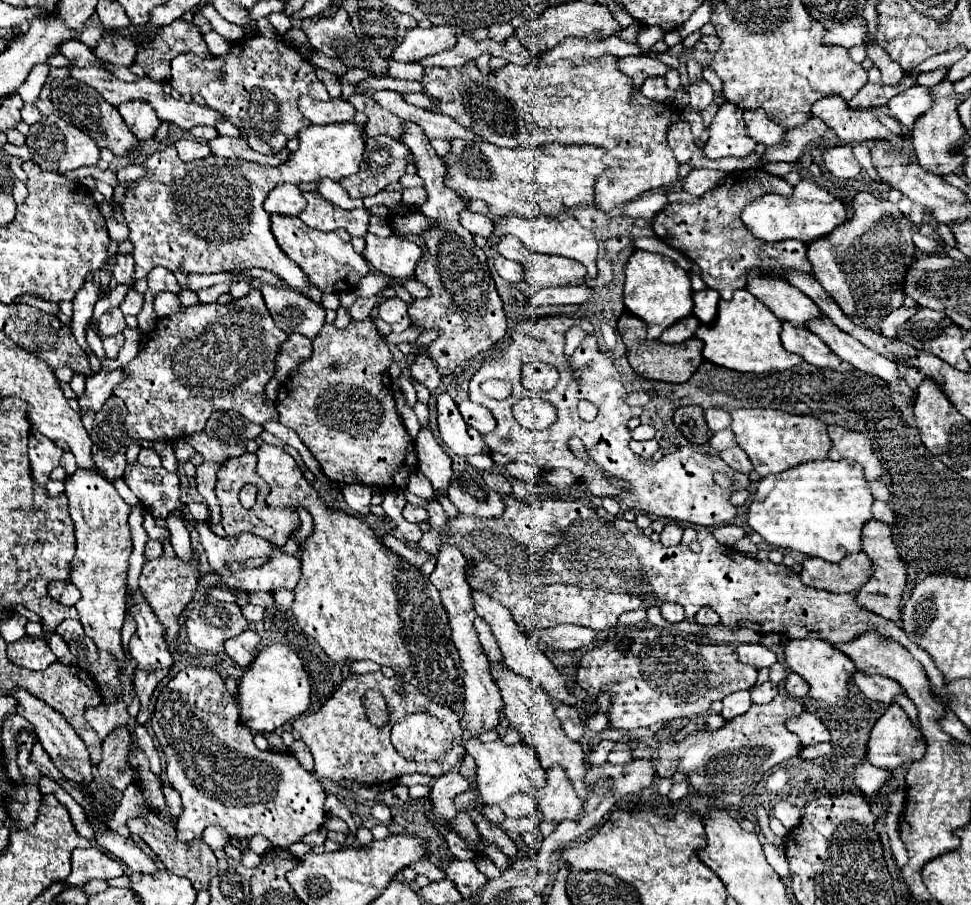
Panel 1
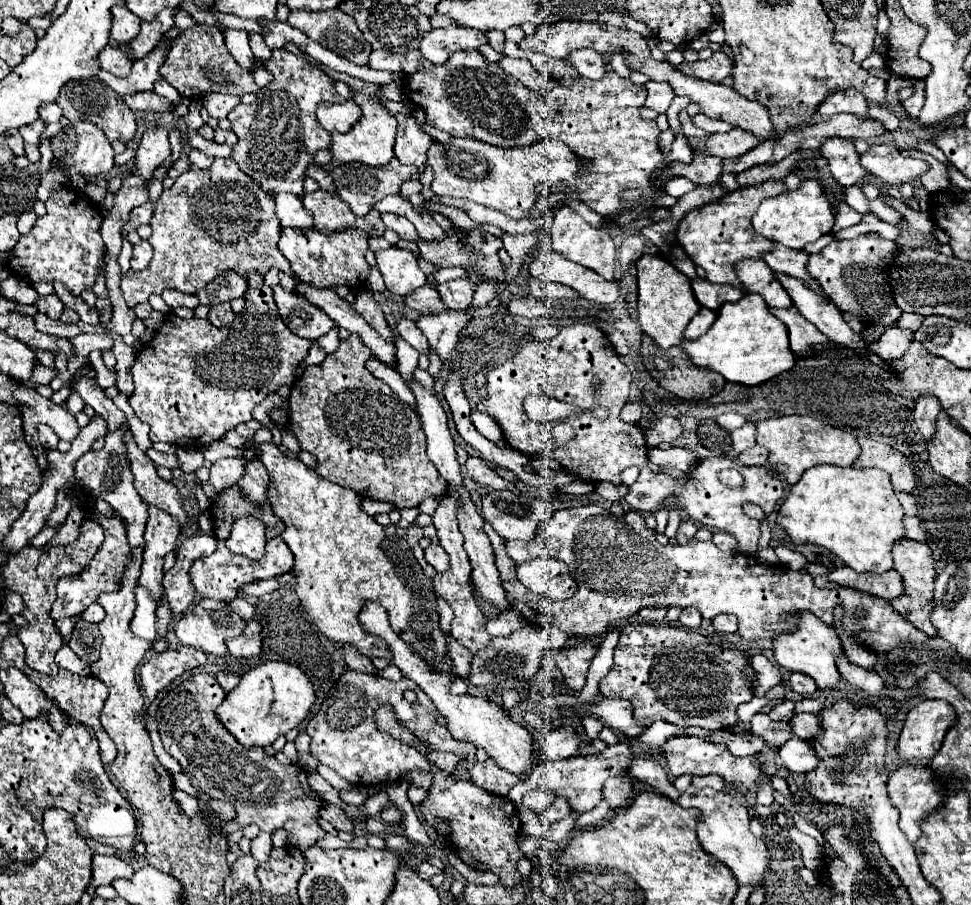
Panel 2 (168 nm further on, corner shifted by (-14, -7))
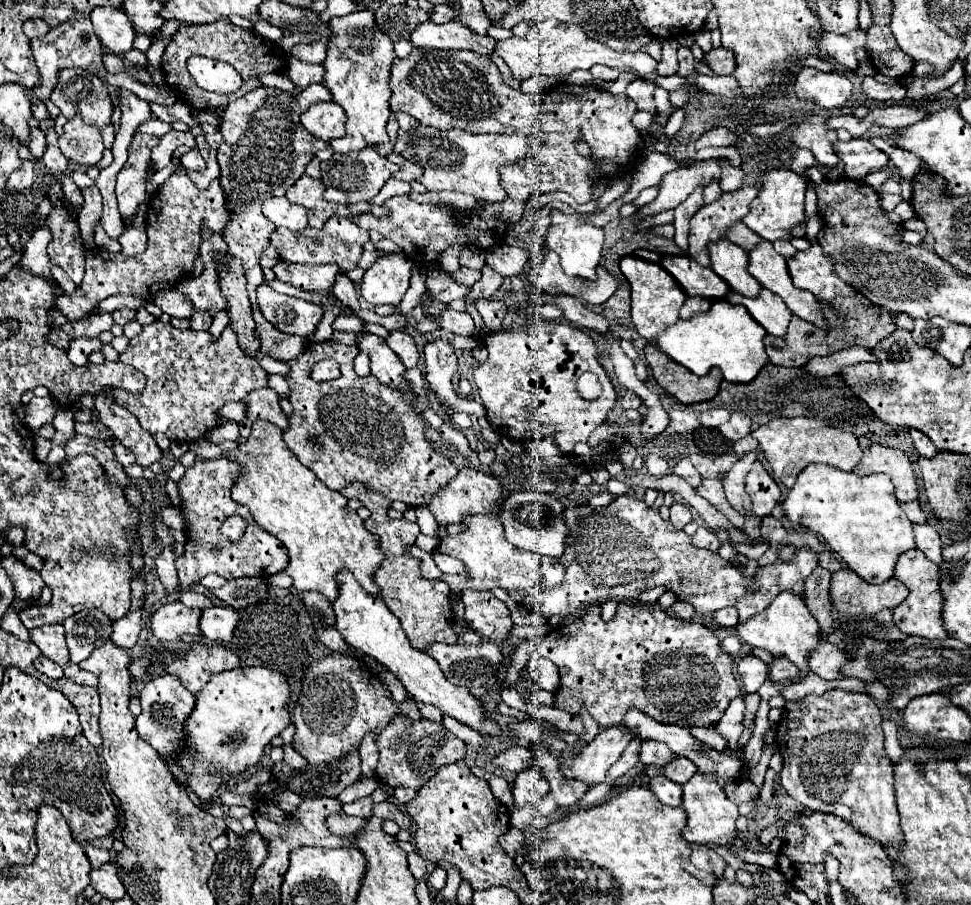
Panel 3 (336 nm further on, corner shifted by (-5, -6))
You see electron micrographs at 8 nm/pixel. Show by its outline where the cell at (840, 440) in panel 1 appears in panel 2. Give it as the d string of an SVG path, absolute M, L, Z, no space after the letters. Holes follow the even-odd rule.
M858 437L861 447L858 460L852 464L854 468L880 468L890 474L894 492L912 492L916 486L912 468L902 452L892 448L890 444L876 442L866 437Z

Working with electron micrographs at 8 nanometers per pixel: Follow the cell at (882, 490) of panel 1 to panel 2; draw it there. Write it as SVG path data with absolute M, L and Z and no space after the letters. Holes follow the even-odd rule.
M898 494L898 500L900 500L906 516L914 516L916 514L916 500L914 500L912 494Z

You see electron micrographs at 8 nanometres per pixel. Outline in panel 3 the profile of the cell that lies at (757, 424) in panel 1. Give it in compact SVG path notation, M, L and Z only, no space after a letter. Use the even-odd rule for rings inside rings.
M809 417L771 419L767 425L759 427L751 435L759 441L759 447L763 449L765 459L767 459L775 479L779 479L779 483L783 483L787 489L791 489L795 485L797 475L809 463L827 463L841 471L853 471L863 457L857 437L853 433L837 429L837 427L829 427L823 421L809 419Z

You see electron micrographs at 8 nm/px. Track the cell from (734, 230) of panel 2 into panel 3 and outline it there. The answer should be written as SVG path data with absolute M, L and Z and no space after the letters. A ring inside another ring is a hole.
M757 185L741 187L737 191L721 193L721 197L709 205L703 205L691 217L689 229L689 255L701 265L709 265L707 243L719 237L725 237L727 225L739 221L745 213L749 213L751 199L759 193Z

